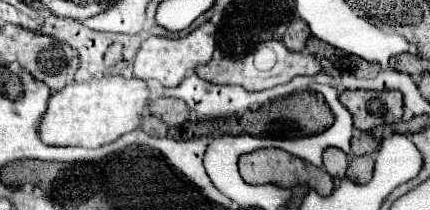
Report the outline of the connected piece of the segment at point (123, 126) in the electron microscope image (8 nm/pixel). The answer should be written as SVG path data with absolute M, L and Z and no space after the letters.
M108 75L90 83L74 81L62 91L52 93L38 133L46 145L100 147L140 127L140 117L146 113L146 103L148 87L136 77L124 79L122 75Z

